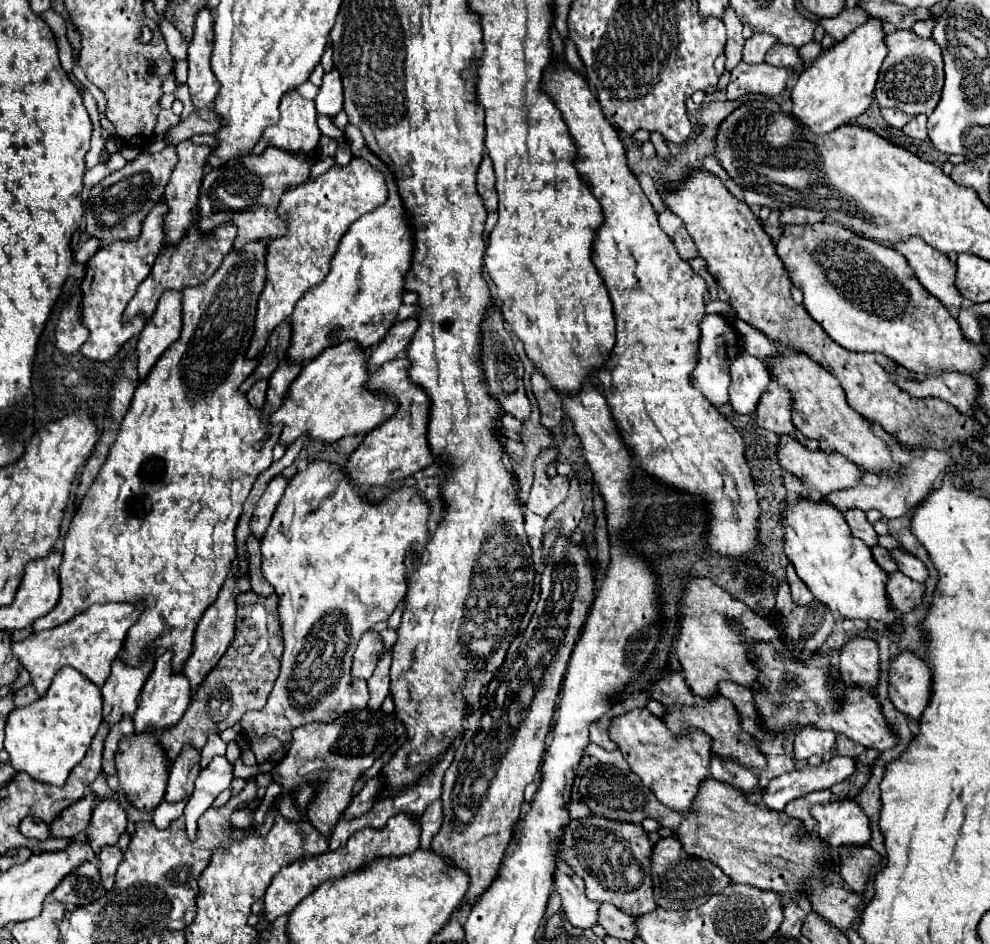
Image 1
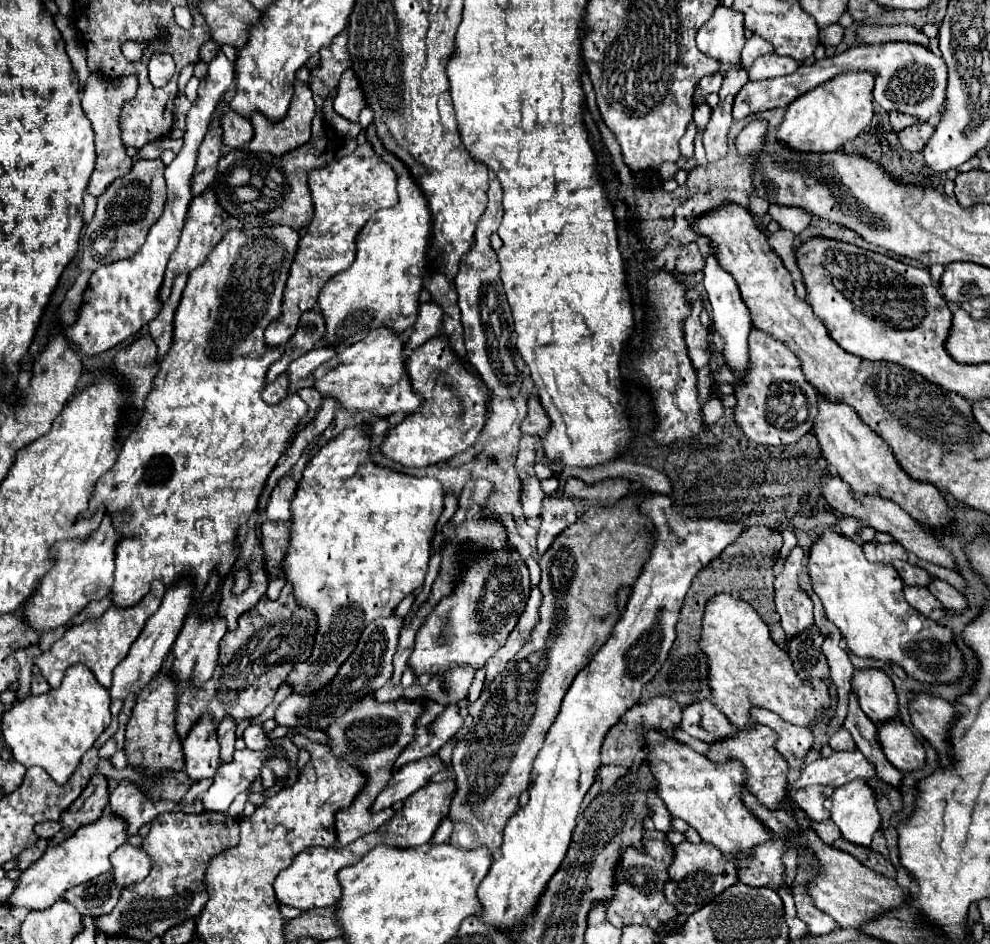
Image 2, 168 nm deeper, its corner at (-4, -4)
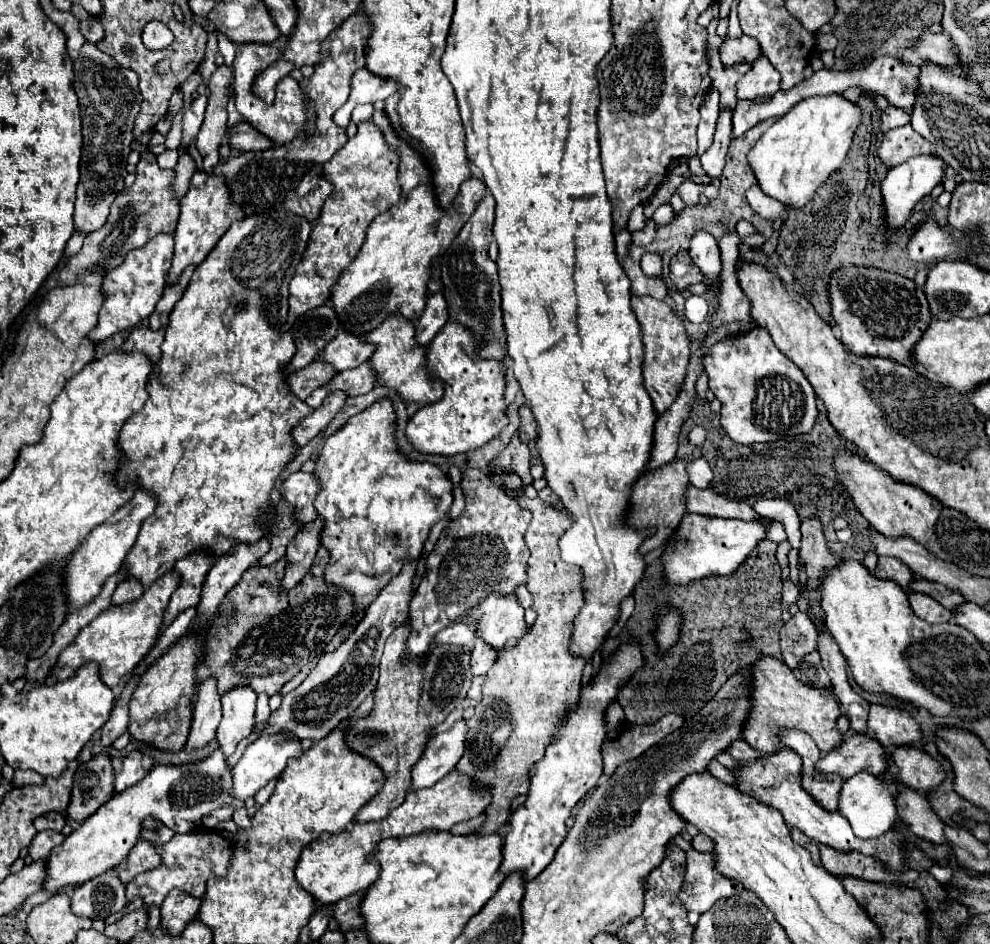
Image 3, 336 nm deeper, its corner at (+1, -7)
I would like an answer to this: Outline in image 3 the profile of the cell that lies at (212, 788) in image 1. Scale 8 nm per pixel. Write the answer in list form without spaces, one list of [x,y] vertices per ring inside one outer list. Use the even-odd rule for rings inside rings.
[[[270,734],[270,736],[260,736],[254,744],[250,744],[240,758],[240,762],[234,766],[234,788],[232,796],[246,800],[254,796],[260,788],[264,788],[270,780],[278,780],[286,762],[300,758],[302,748],[298,738],[290,738],[290,734]]]

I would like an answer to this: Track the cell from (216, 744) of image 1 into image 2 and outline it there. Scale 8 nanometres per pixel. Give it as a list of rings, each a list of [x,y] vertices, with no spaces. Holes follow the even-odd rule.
[[[225,717],[223,723],[219,725],[217,741],[219,741],[219,747],[221,747],[221,757],[219,757],[221,763],[231,761],[233,751],[235,751],[235,725],[233,725],[231,717]]]

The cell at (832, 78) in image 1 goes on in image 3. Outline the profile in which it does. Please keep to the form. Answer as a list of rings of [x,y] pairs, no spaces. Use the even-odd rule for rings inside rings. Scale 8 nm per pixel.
[[[840,94],[812,96],[798,102],[748,152],[748,164],[760,190],[786,208],[806,206],[826,178],[844,162],[860,118],[860,108]]]

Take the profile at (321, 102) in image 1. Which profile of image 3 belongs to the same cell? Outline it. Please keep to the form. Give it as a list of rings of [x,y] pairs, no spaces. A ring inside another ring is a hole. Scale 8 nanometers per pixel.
[[[362,68],[354,74],[352,78],[352,92],[348,102],[334,114],[334,122],[342,128],[348,126],[350,114],[358,104],[364,102],[376,102],[376,100],[386,100],[390,94],[394,94],[400,86],[392,82],[392,78],[378,78],[376,74],[370,74],[370,70]]]

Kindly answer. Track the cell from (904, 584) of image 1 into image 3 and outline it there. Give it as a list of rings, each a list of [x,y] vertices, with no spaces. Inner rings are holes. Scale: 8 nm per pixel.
[[[910,592],[910,606],[914,610],[914,614],[930,624],[940,624],[940,622],[948,622],[952,618],[952,612],[946,610],[942,604],[938,604],[934,598],[920,594],[920,592]]]

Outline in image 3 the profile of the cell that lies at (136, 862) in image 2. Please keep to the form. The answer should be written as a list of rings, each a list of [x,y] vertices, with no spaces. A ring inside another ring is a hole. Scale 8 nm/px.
[[[140,840],[134,850],[130,852],[130,856],[126,860],[122,860],[118,866],[116,866],[116,874],[118,878],[126,884],[130,882],[134,876],[142,874],[142,872],[148,872],[148,870],[154,870],[162,864],[160,860],[160,854],[156,852],[156,848],[146,842],[146,840]]]

